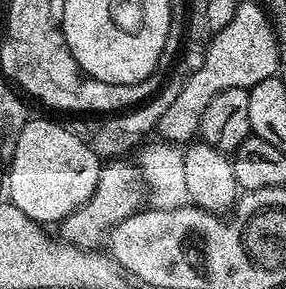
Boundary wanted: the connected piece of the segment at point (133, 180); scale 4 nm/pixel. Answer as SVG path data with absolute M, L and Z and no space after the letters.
M105 162L100 168L98 185L94 189L90 201L86 201L77 211L60 220L58 224L59 238L63 242L69 243L71 247L103 248L112 230L122 221L126 221L126 217L135 215L145 206L145 203L146 180L136 167L135 162Z

